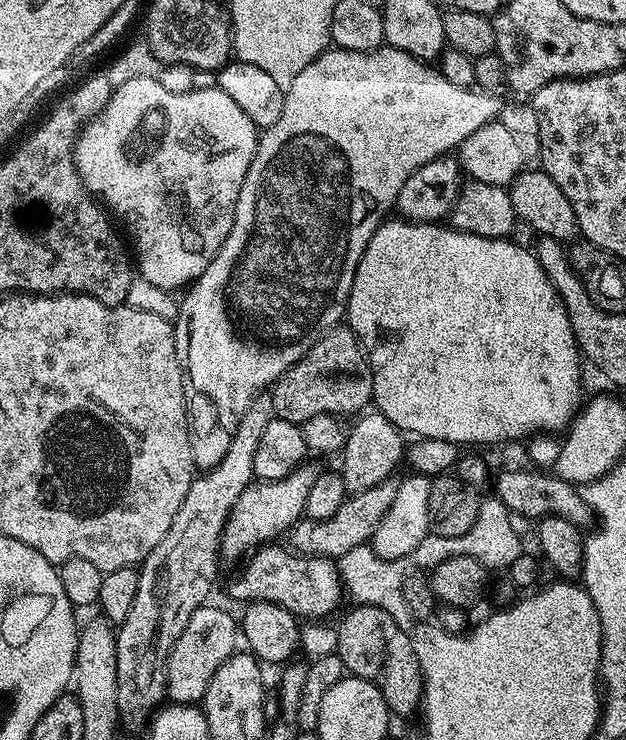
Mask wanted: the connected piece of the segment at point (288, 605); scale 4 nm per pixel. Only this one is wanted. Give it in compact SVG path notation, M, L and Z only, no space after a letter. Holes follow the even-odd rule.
M264 546L247 557L244 572L232 580L228 592L236 600L251 602L261 600L282 606L297 618L328 618L345 595L337 565L326 556L293 554L287 547ZM308 616L308 617L304 617Z

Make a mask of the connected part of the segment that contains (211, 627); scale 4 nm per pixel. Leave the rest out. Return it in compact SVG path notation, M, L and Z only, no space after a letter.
M209 602L204 607L190 614L190 622L186 622L186 630L174 642L172 652L168 656L168 691L167 699L173 704L199 705L204 699L206 690L222 662L226 662L237 651L238 620L224 608L215 608Z

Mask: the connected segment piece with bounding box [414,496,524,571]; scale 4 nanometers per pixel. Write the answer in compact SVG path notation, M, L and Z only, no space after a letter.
M489 496L488 499L485 497L480 503L478 517L464 534L444 536L430 532L416 547L415 559L418 558L422 565L433 568L450 557L470 557L488 570L506 570L524 552L511 519L513 520L512 513L501 500L495 496Z

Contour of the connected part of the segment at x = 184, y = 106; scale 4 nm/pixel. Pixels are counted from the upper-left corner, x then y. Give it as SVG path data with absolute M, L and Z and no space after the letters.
M160 78L131 79L125 84L115 85L110 102L106 102L104 109L89 124L84 125L84 131L76 140L75 157L76 169L88 191L102 201L103 207L119 221L122 228L124 223L123 231L126 236L128 231L127 239L130 241L130 252L134 257L134 268L138 275L146 278L146 282L150 282L153 286L177 290L176 288L183 289L197 280L218 254L222 242L226 242L230 234L230 226L234 222L238 190L242 190L246 170L250 170L250 162L256 156L258 129L254 122L250 122L250 118L246 118L246 114L242 114L238 102L234 102L234 98L230 98L230 94L226 94L219 86L200 88L197 92L171 92L162 81L163 79Z

